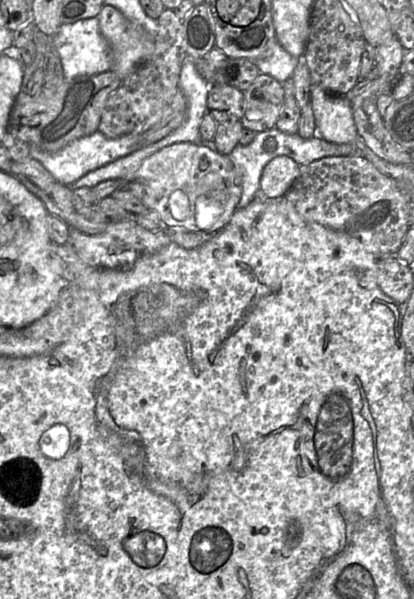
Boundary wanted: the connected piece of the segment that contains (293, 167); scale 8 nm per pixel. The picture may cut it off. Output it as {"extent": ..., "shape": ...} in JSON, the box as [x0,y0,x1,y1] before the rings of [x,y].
{"extent":[260,156,300,199],"shape":[[[288,156],[273,158],[262,171],[260,195],[271,199],[284,196],[299,176],[300,167]]]}

